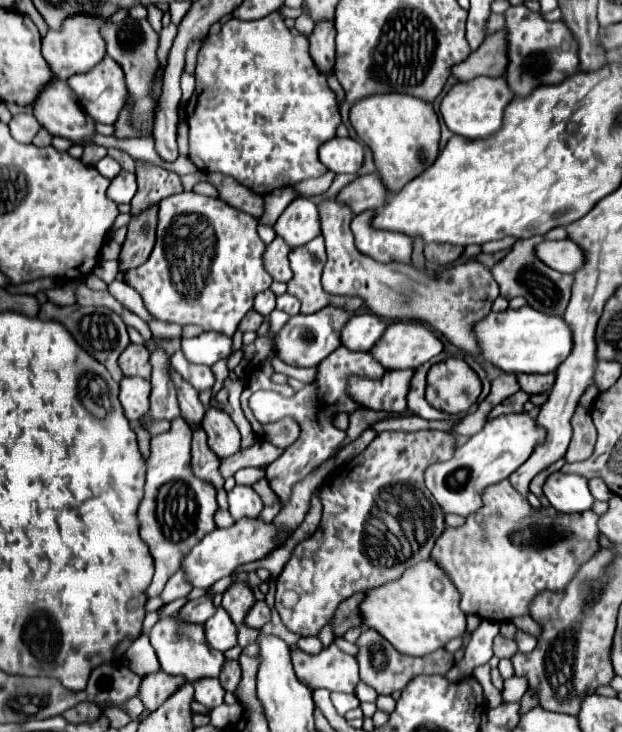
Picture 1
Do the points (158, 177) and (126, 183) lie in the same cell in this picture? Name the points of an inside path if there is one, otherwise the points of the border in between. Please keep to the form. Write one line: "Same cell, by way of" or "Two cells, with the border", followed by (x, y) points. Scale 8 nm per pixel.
Two cells, with the border (130, 203), (132, 201), (132, 198), (134, 198), (134, 196), (137, 194), (138, 189), (137, 176), (135, 173)

